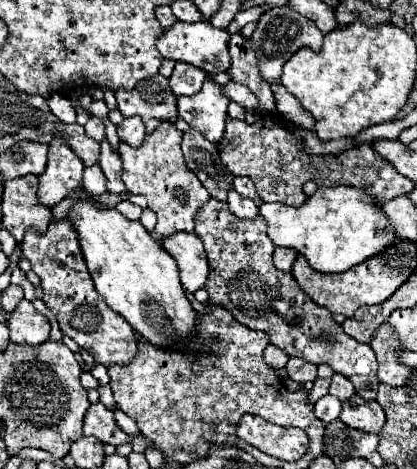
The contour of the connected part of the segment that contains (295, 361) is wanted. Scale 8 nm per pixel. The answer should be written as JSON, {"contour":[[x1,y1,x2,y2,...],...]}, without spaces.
{"contour":[[290,357,290,361,286,363,286,371,288,377,294,379,296,383,306,383,306,381,314,381,316,375,316,365,300,359,300,357]]}

